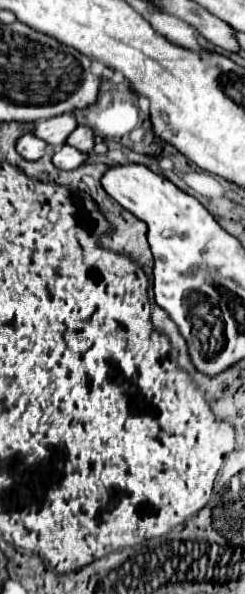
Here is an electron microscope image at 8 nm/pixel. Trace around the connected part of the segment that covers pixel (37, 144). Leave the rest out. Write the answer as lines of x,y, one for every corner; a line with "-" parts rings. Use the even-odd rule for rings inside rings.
26,133
18,139
16,149
26,161
38,161
46,153
46,143
42,139
36,139
32,133

